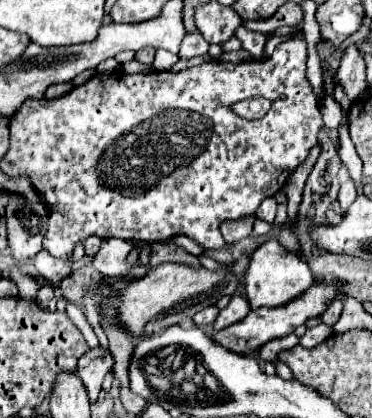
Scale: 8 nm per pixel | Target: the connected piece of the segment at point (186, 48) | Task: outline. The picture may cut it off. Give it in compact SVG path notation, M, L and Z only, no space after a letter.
M195 30L195 32L189 32L187 38L183 38L181 48L179 48L179 58L191 60L191 58L207 54L207 50L209 50L209 44L203 42L203 36L199 34L199 30Z

